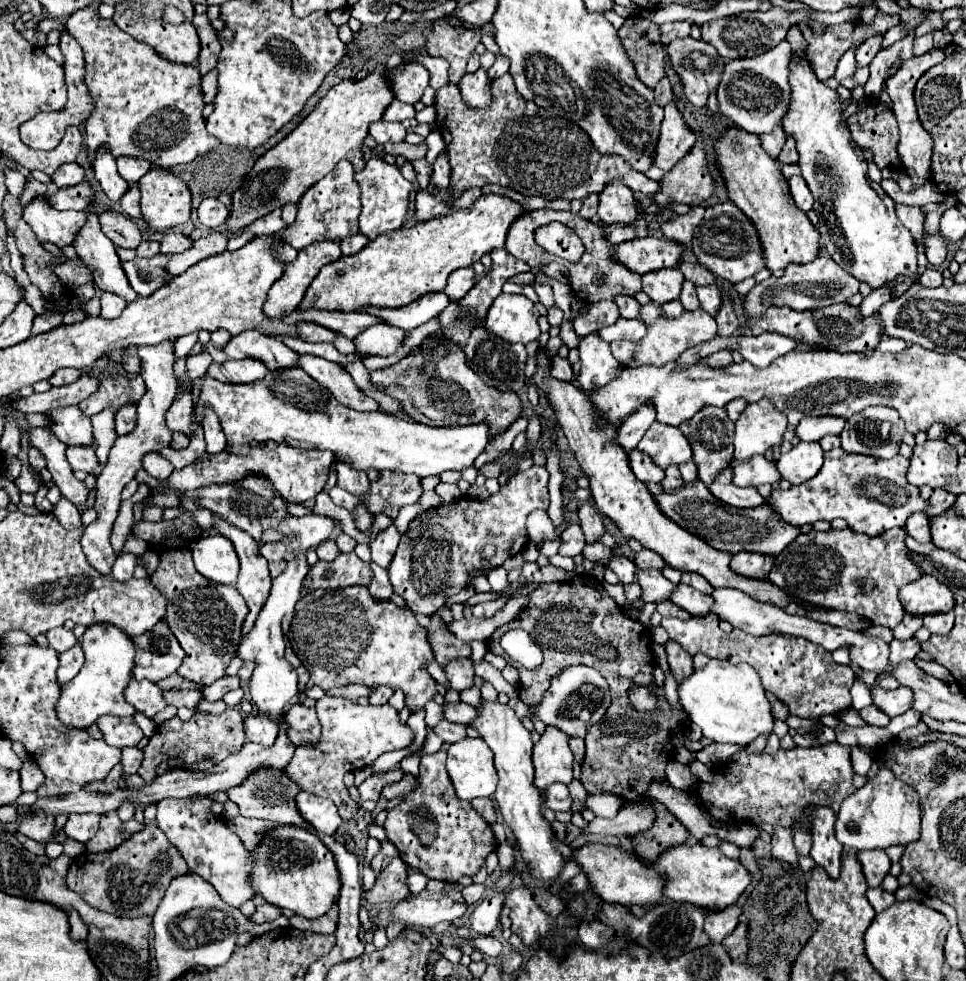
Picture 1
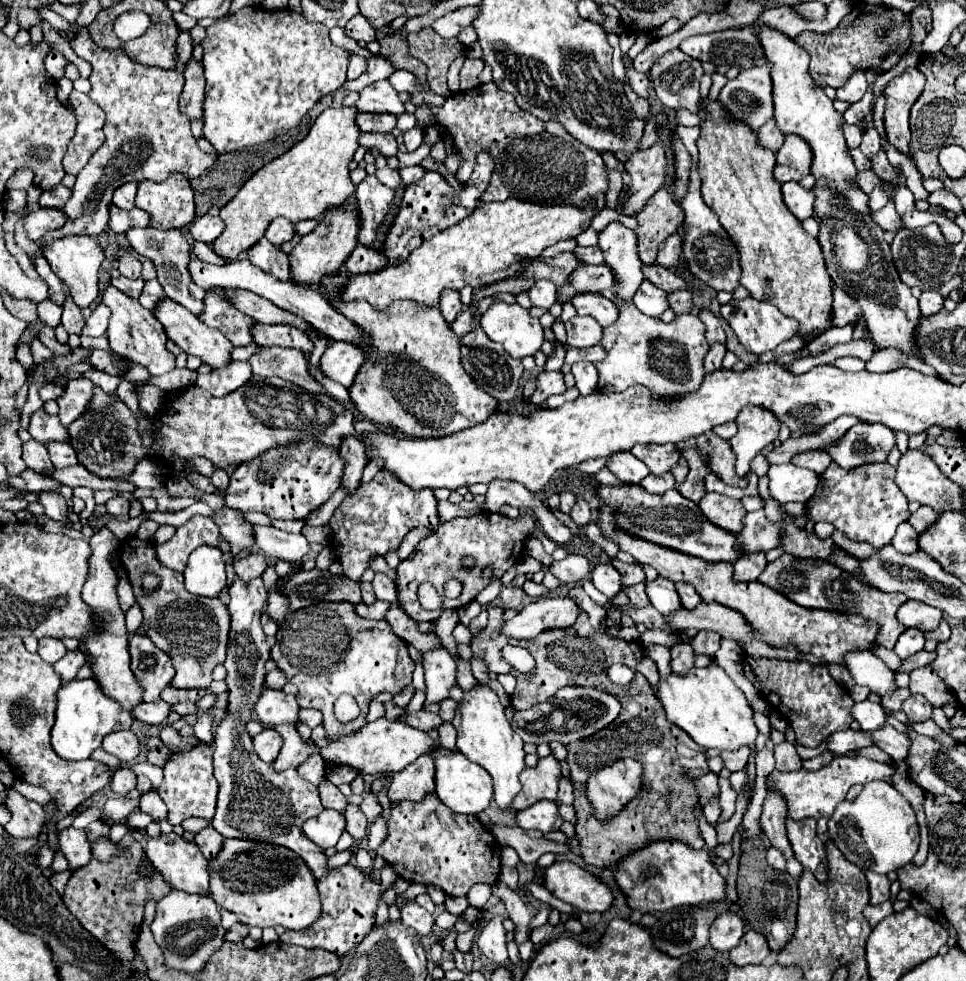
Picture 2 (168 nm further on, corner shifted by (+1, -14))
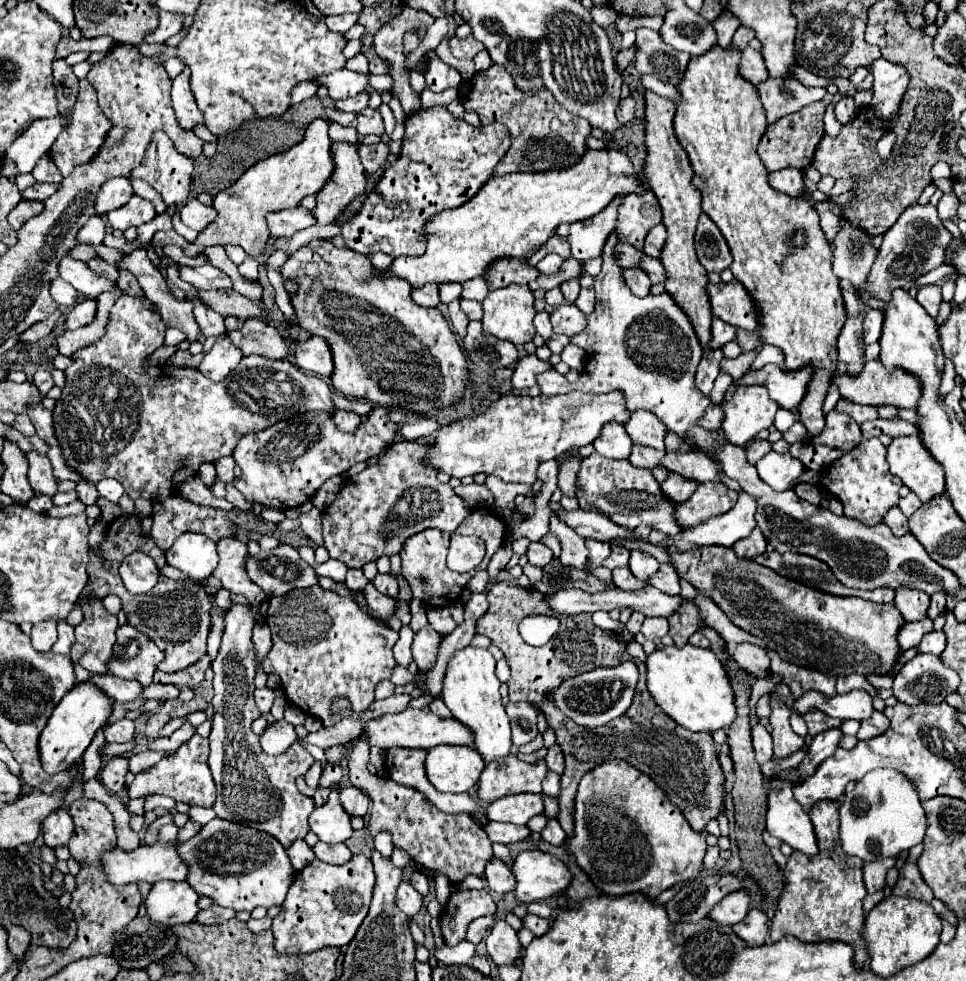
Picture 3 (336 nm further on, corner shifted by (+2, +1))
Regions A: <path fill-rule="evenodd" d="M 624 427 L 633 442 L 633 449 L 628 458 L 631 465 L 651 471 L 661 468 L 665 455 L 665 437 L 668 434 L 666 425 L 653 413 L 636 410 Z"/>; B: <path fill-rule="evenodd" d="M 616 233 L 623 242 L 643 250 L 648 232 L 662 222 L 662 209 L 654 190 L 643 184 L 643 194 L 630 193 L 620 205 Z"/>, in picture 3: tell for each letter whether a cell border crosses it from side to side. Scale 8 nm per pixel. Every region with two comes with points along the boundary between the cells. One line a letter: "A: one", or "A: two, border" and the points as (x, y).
A: two, border (633, 444), (637, 443), (664, 451)
B: one

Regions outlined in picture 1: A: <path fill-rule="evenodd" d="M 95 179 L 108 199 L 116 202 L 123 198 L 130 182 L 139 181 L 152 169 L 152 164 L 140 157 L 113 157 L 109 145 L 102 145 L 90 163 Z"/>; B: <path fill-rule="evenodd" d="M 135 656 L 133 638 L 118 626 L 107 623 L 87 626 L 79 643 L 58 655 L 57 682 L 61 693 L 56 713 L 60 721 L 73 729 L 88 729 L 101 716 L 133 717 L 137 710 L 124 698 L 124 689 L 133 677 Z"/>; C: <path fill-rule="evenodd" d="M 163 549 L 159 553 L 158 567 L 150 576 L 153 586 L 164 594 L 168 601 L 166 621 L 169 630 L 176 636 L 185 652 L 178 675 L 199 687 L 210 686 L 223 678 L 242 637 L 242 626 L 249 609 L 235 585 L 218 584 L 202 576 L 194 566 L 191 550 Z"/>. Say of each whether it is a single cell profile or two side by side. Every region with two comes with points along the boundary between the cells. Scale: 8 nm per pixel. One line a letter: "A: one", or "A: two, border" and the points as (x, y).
A: two, border (116, 158), (117, 172), (129, 182)
B: two, border (79, 643), (84, 655), (83, 664), (68, 681), (60, 686)
C: one

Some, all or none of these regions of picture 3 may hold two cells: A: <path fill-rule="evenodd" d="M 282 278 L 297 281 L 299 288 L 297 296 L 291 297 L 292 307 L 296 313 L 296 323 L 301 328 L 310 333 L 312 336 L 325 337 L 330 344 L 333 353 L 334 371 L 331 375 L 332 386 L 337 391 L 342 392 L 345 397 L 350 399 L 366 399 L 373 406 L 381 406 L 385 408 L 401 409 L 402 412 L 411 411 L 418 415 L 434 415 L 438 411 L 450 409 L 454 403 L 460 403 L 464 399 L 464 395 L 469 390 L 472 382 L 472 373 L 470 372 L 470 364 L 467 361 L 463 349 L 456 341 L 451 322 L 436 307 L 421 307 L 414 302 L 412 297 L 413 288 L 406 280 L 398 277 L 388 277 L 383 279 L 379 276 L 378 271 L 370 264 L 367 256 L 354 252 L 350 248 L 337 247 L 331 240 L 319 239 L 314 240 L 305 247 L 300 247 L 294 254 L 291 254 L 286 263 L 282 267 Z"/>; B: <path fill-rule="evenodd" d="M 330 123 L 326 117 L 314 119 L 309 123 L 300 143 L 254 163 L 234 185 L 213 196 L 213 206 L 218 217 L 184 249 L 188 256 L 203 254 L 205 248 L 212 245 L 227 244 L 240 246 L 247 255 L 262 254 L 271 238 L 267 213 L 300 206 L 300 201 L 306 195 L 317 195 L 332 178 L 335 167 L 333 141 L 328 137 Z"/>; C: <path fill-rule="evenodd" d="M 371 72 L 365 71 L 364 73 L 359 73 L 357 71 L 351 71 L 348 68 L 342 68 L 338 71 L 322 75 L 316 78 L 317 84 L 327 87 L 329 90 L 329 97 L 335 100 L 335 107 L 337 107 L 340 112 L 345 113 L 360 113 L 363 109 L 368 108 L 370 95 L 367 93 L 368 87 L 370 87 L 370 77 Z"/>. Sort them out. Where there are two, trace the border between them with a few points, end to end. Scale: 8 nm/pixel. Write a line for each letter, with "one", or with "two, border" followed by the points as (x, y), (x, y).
A: one
B: one
C: two, border (366, 92), (359, 92), (354, 96), (335, 100)

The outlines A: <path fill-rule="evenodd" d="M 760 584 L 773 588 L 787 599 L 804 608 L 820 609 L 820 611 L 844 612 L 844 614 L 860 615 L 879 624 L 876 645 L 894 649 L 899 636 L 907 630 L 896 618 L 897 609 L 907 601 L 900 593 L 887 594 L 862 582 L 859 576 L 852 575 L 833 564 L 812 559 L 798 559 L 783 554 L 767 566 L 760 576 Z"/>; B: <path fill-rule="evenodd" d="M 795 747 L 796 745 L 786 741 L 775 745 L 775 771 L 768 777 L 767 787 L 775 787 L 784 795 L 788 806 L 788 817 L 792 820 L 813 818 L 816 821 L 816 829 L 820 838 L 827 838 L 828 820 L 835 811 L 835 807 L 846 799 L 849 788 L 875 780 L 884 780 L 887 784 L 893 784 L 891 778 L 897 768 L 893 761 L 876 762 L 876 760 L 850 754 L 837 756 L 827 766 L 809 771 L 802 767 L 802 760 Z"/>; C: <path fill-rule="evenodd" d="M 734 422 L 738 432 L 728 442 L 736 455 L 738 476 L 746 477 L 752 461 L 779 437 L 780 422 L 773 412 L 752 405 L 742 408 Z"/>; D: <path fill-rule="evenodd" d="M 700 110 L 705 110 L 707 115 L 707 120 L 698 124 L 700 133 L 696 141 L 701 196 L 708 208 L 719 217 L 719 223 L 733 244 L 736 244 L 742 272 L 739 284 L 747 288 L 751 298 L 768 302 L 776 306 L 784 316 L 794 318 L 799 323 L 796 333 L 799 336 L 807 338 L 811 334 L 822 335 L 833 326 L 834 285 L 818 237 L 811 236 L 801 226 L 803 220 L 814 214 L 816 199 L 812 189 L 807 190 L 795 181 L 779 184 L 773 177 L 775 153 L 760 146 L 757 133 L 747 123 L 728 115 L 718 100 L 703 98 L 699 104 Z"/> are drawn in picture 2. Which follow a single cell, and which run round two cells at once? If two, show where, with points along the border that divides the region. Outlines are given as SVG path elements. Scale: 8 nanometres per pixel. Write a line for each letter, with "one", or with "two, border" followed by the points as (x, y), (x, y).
A: one
B: two, border (801, 766), (799, 769), (792, 771), (775, 771)
C: one
D: two, border (782, 185), (781, 196), (785, 206), (801, 221)

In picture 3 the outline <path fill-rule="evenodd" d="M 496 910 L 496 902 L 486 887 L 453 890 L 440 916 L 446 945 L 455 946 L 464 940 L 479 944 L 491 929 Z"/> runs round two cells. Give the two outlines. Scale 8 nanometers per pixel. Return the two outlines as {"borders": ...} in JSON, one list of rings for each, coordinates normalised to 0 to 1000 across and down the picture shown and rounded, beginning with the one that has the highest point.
{"borders":[[[[503,904],[497,907],[469,907],[455,934],[462,963],[471,964],[480,959],[488,939],[496,935],[512,934],[513,928],[513,919]]],[[[501,934],[491,937],[484,942],[481,958],[496,962],[508,947],[512,934]]]]}

